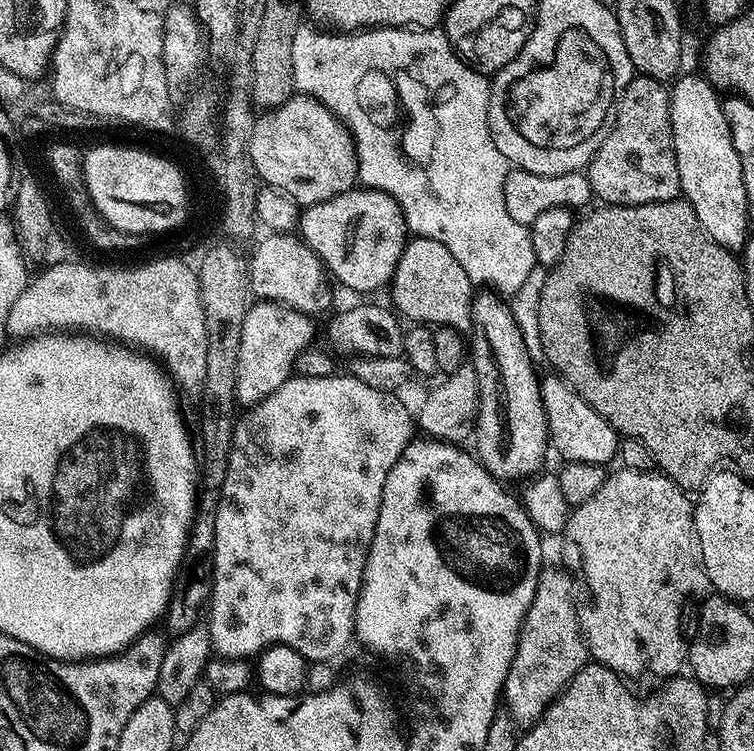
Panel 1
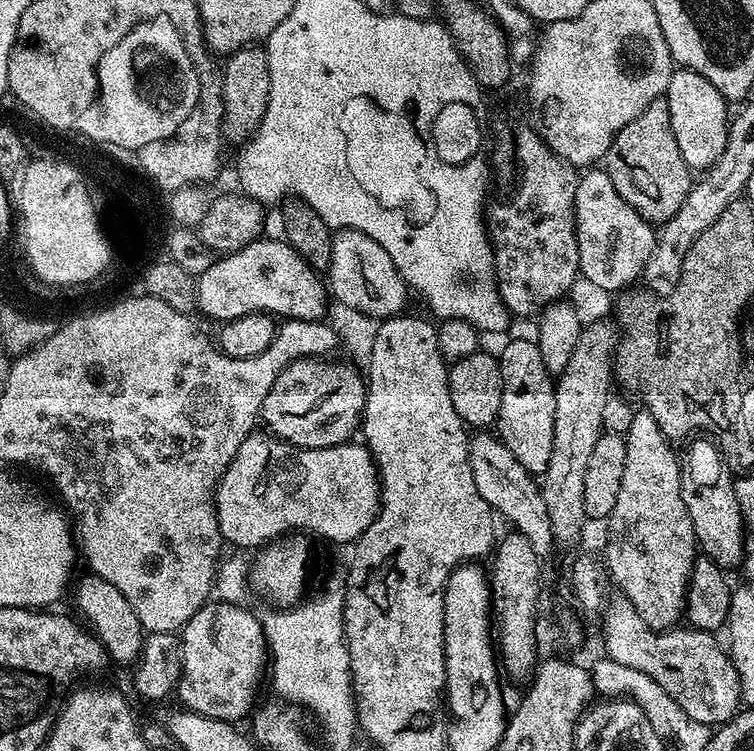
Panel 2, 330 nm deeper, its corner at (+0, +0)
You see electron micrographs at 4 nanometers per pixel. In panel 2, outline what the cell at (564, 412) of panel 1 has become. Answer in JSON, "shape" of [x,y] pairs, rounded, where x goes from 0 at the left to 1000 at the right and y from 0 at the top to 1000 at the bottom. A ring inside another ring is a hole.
{"shape":[[[710,451],[679,453],[664,469],[663,502],[666,503],[666,535],[658,553],[656,574],[671,598],[682,605],[682,610],[704,631],[719,631],[729,615],[729,599],[735,594],[735,525],[737,514],[733,502],[719,487],[719,471],[714,466]]]}

